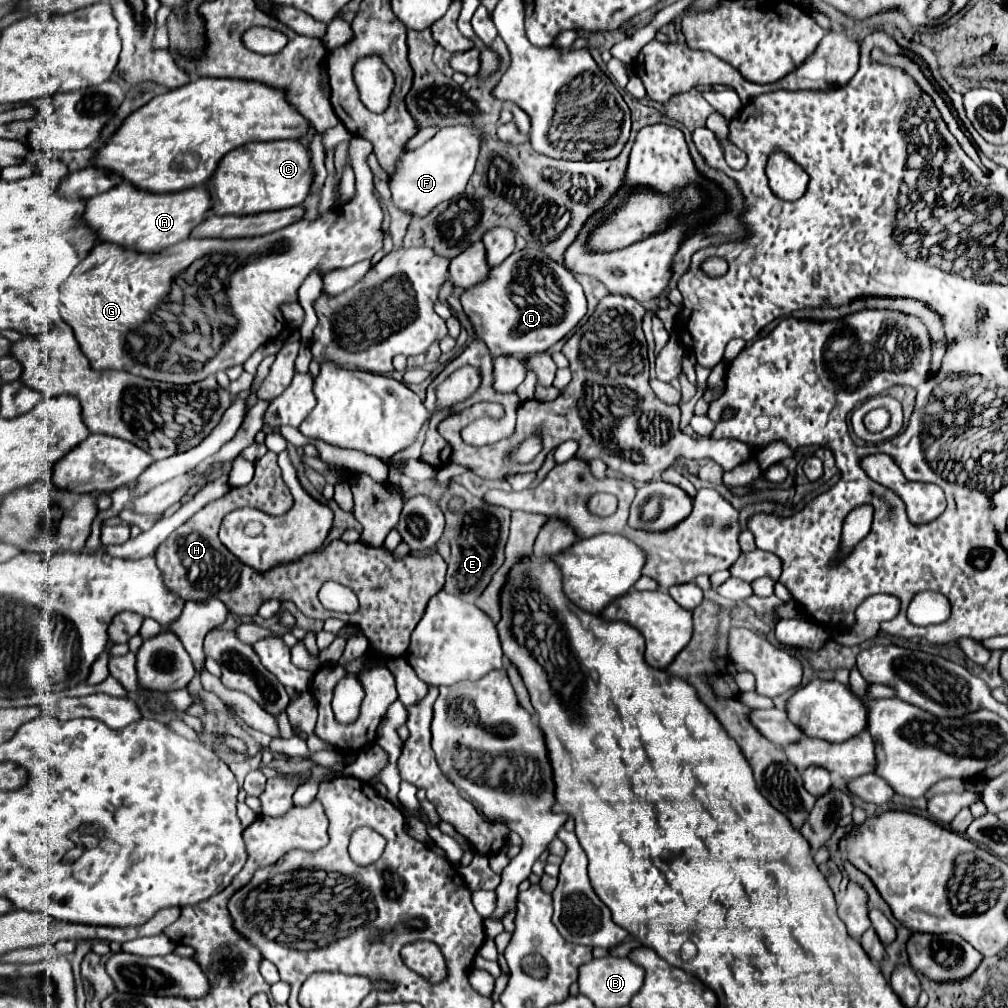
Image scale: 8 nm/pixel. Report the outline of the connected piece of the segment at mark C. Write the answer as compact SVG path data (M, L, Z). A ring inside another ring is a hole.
M299 140L251 142L231 150L207 182L213 192L213 214L253 214L265 210L281 210L301 204L313 184L315 170L309 150Z

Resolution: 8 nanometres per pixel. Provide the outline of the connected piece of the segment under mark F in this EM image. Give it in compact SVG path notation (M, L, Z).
M457 124L451 128L441 128L423 146L405 152L397 162L397 172L389 180L393 202L409 214L423 216L439 202L461 194L469 176L475 170L475 162L481 148L481 134L481 128Z

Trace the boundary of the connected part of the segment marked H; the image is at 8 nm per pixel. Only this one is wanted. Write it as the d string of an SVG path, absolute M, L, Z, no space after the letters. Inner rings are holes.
M267 452L261 460L255 462L255 476L247 486L229 490L223 498L209 502L197 514L193 514L183 526L169 534L169 538L155 550L157 566L163 574L163 584L169 592L187 600L207 600L219 598L227 610L235 616L255 616L259 606L269 598L291 600L297 608L313 618L327 620L339 618L345 624L355 624L363 630L367 640L379 648L385 656L405 656L411 640L411 632L421 620L427 602L443 588L447 564L439 554L431 556L415 556L407 554L401 560L395 560L391 552L385 548L369 548L361 542L347 544L343 540L331 540L331 544L323 546L309 556L297 560L297 564L285 564L285 568L273 568L273 572L265 572L265 576L257 576L253 568L239 564L239 560L219 542L217 532L225 514L237 508L259 508L265 514L281 516L291 508L291 494L281 480L281 470L277 468L277 454ZM335 580L343 586L349 586L361 606L355 614L337 614L329 612L321 606L317 592L323 582Z

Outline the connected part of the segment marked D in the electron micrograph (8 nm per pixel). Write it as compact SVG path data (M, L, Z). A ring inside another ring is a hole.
M535 248L513 252L505 264L493 268L485 284L465 290L461 304L473 322L475 334L489 346L493 358L547 352L555 342L565 338L587 312L587 300L575 276L563 264Z

